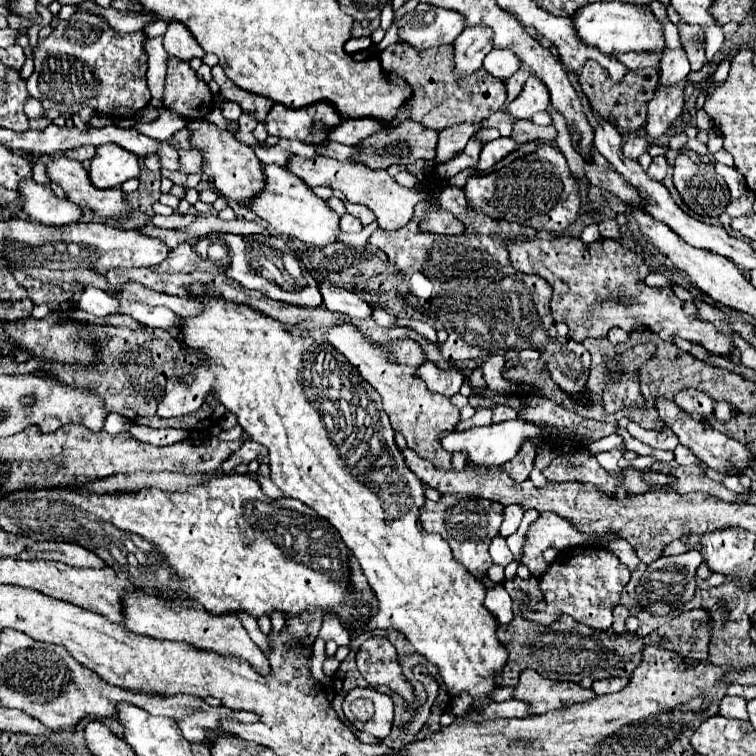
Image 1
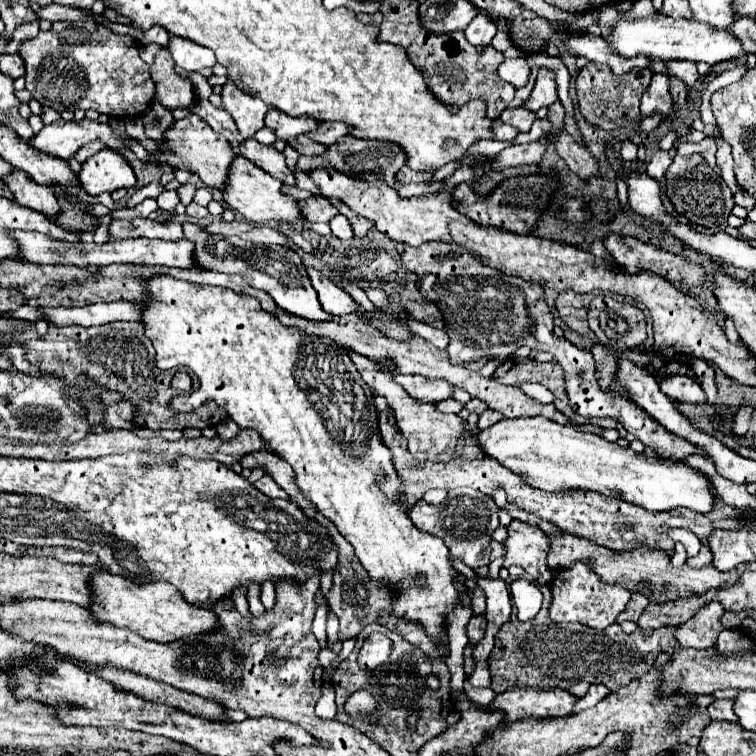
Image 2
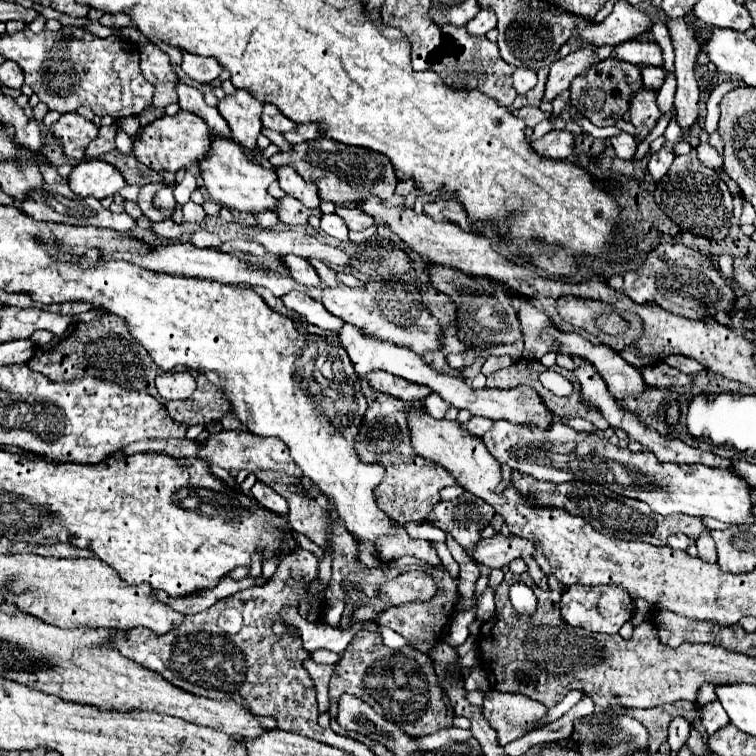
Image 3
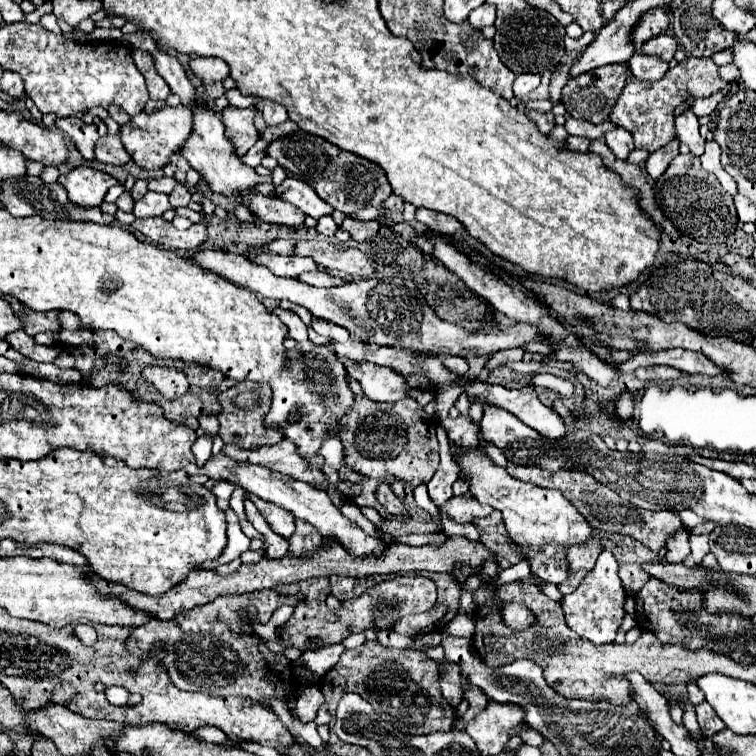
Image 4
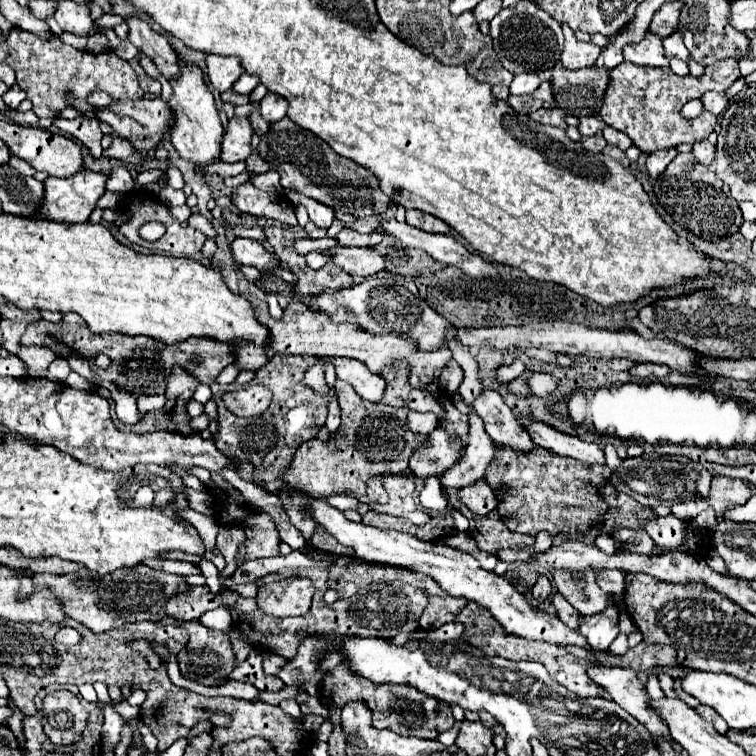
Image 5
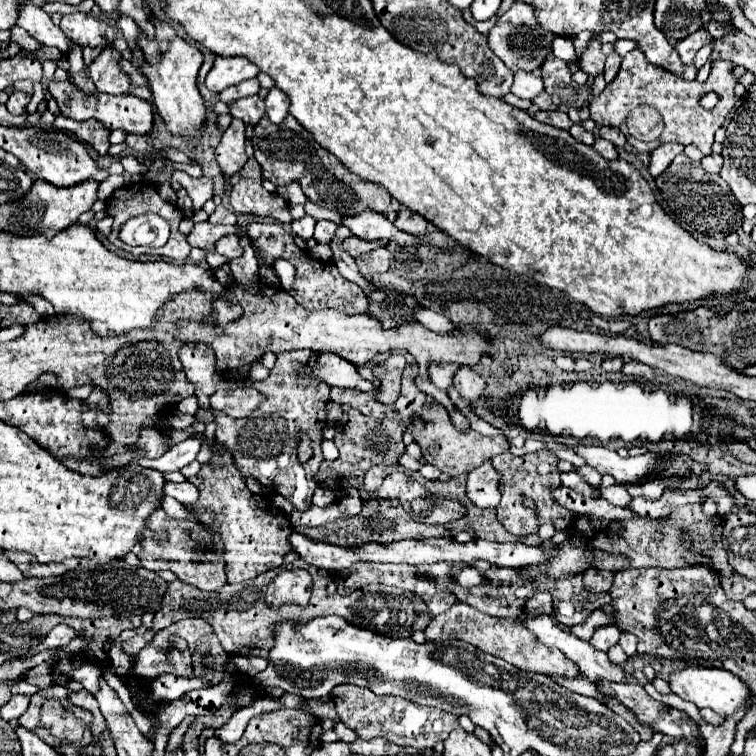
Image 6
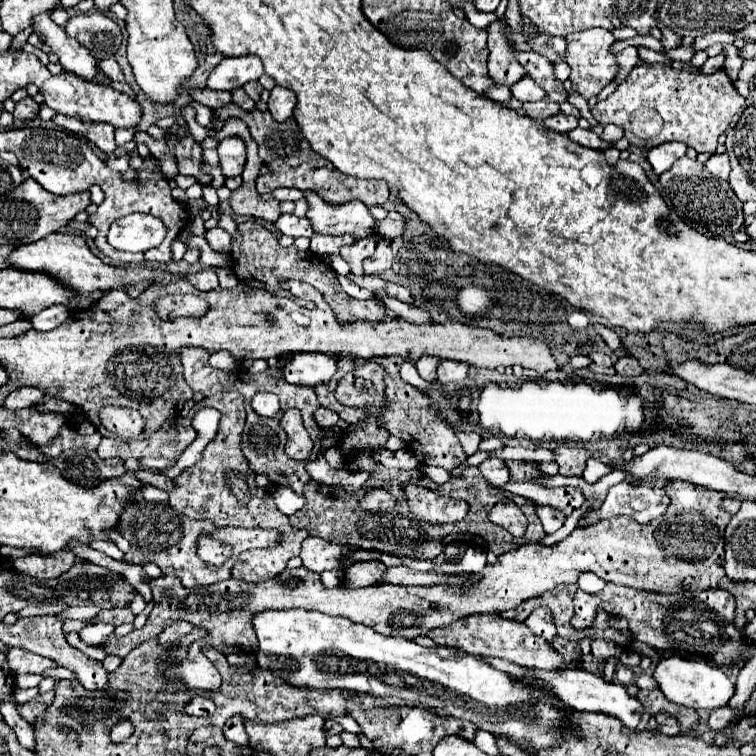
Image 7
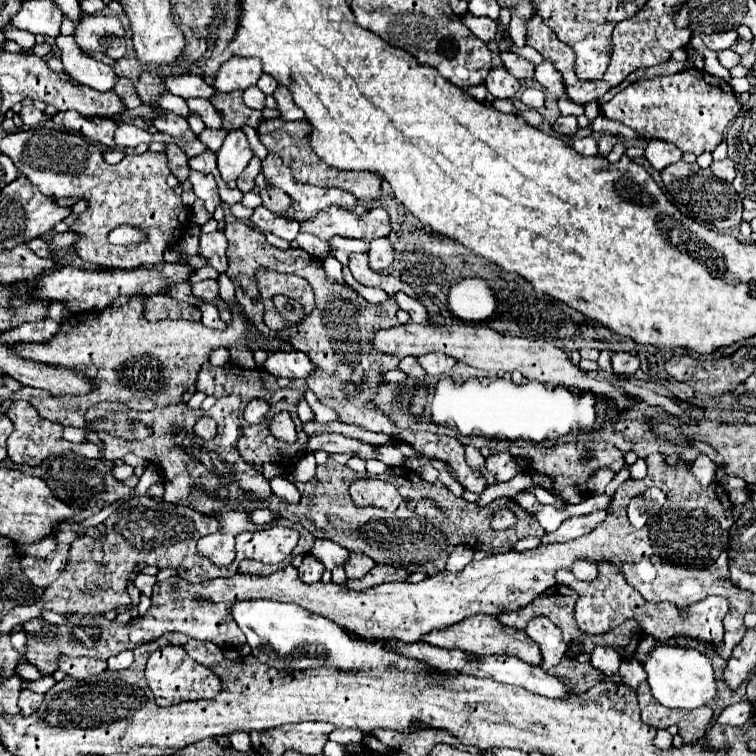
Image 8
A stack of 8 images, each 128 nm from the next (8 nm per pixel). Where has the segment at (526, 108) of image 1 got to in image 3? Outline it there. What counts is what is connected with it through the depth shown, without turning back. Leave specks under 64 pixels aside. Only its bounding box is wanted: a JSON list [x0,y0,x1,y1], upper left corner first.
[544,46,600,102]

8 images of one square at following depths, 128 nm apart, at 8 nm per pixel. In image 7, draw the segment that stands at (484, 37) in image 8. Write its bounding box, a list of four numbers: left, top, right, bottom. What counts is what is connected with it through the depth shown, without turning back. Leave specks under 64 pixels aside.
[488,22,524,86]

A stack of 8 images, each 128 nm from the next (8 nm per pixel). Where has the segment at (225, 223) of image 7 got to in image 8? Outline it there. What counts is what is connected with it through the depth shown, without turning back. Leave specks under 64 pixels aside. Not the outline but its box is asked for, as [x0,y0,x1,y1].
[152,112,218,216]

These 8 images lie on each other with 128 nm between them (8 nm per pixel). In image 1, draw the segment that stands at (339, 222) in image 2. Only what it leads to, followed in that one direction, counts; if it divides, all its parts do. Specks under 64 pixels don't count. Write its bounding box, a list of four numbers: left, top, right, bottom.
[340,214,362,232]

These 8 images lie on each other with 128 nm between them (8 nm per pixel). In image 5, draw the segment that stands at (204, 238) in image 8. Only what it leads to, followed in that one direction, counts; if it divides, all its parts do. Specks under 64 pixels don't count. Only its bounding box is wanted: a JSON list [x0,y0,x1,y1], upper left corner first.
[228,238,278,270]

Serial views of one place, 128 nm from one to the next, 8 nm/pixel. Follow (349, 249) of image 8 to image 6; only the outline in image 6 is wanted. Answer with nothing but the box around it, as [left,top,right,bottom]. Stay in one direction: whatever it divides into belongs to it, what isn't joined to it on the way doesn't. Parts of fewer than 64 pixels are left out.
[312,220,338,244]

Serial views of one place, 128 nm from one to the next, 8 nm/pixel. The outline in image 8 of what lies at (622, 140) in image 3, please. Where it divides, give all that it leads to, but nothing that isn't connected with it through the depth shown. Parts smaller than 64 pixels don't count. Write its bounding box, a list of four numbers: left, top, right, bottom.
[598,134,618,156]

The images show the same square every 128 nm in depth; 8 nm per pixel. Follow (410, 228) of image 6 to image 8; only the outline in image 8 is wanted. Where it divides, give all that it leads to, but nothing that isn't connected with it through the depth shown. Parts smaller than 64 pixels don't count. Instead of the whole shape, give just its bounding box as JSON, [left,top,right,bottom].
[300,206,390,242]

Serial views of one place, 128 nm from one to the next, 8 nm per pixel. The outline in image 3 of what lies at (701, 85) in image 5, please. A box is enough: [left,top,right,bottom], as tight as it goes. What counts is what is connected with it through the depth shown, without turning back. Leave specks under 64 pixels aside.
[630,88,662,142]

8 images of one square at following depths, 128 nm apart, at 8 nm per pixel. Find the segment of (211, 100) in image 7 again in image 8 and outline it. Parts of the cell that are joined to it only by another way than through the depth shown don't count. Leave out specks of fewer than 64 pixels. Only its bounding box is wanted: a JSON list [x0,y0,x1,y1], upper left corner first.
[162,74,214,98]

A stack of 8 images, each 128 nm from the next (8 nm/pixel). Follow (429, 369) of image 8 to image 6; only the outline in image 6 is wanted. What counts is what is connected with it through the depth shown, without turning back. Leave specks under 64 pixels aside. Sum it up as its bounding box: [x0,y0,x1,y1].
[454,366,486,400]

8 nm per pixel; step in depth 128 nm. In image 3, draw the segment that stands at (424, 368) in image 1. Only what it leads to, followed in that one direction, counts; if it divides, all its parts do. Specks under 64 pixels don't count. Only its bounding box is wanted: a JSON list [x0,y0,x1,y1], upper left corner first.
[366,370,432,400]

